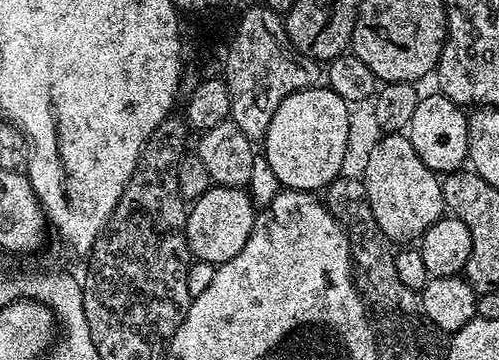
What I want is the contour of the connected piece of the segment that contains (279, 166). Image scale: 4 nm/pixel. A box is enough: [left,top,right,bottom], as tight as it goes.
[265,85,352,192]

